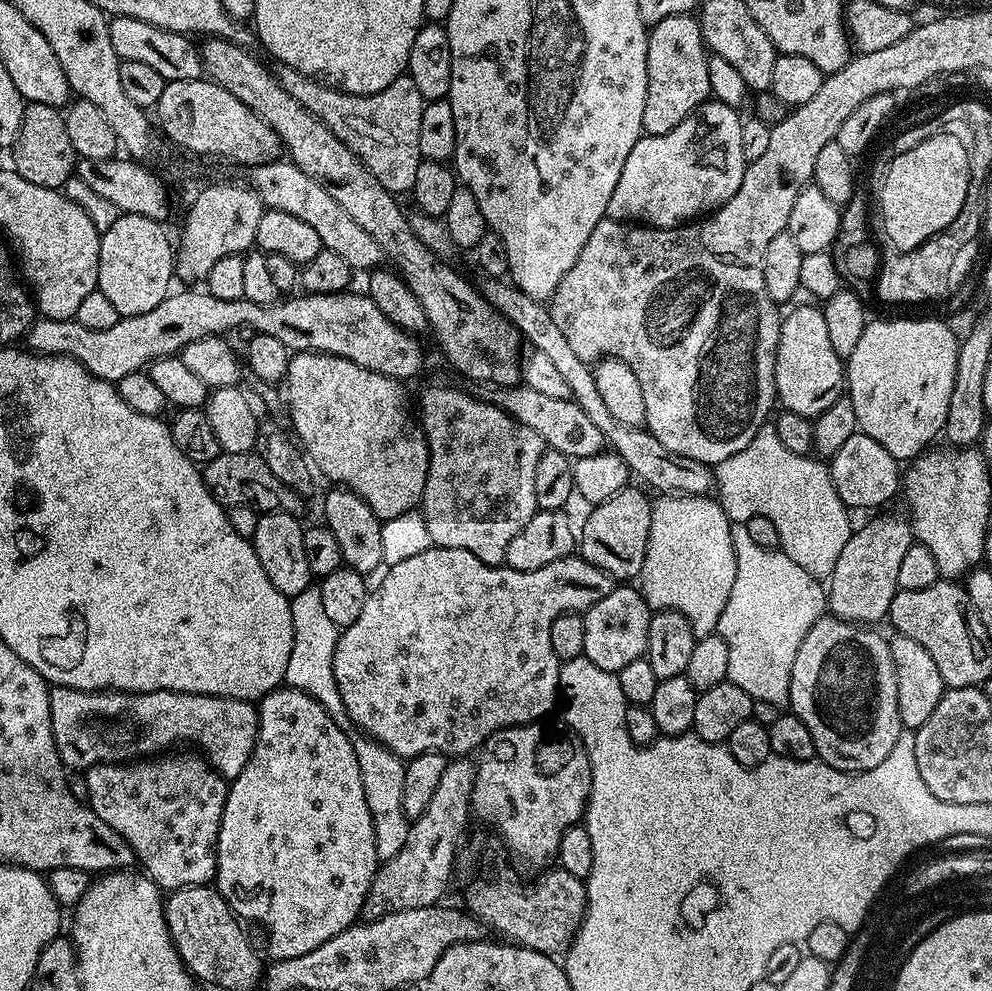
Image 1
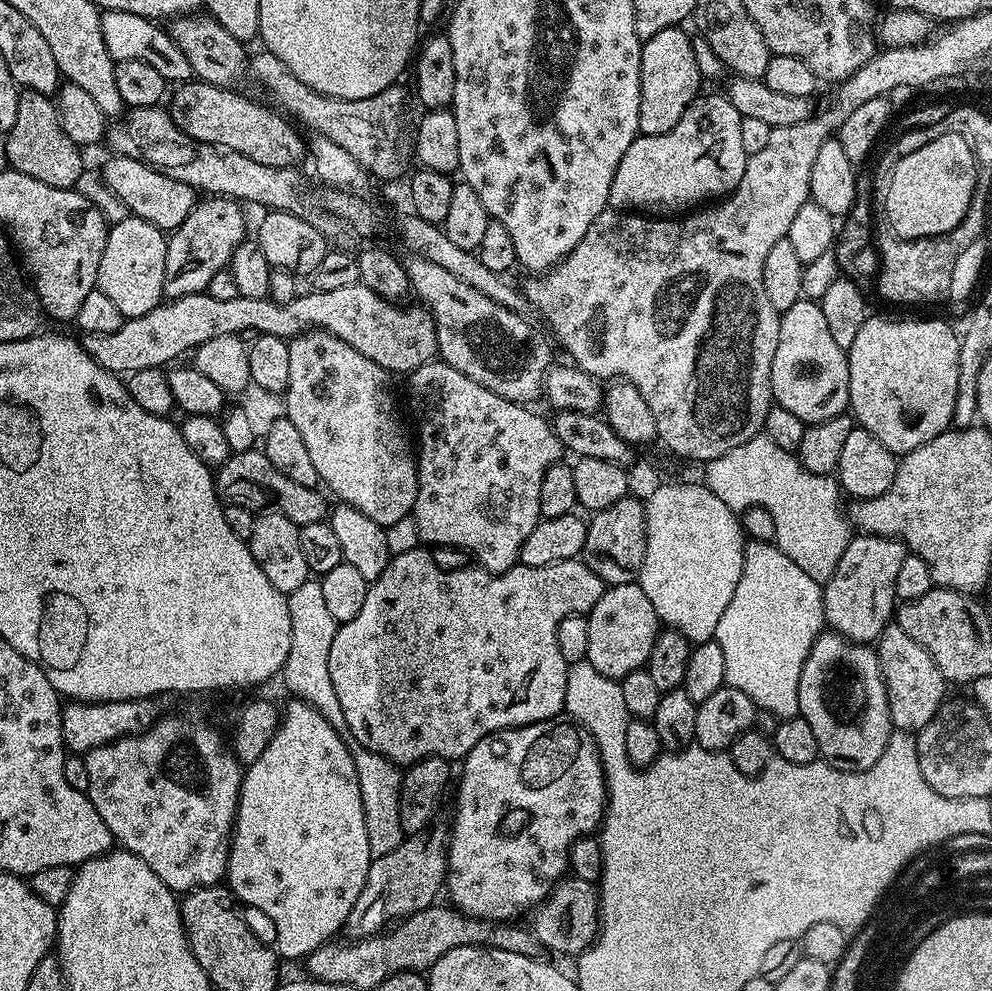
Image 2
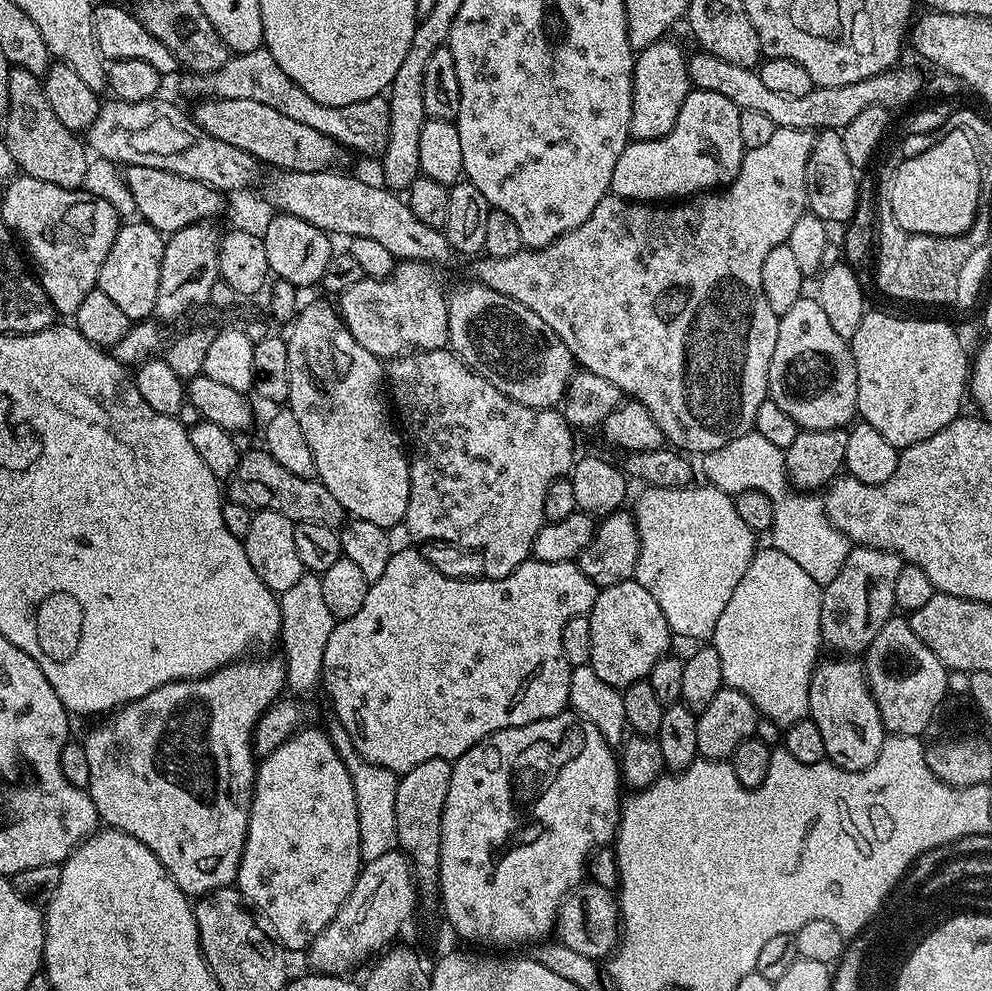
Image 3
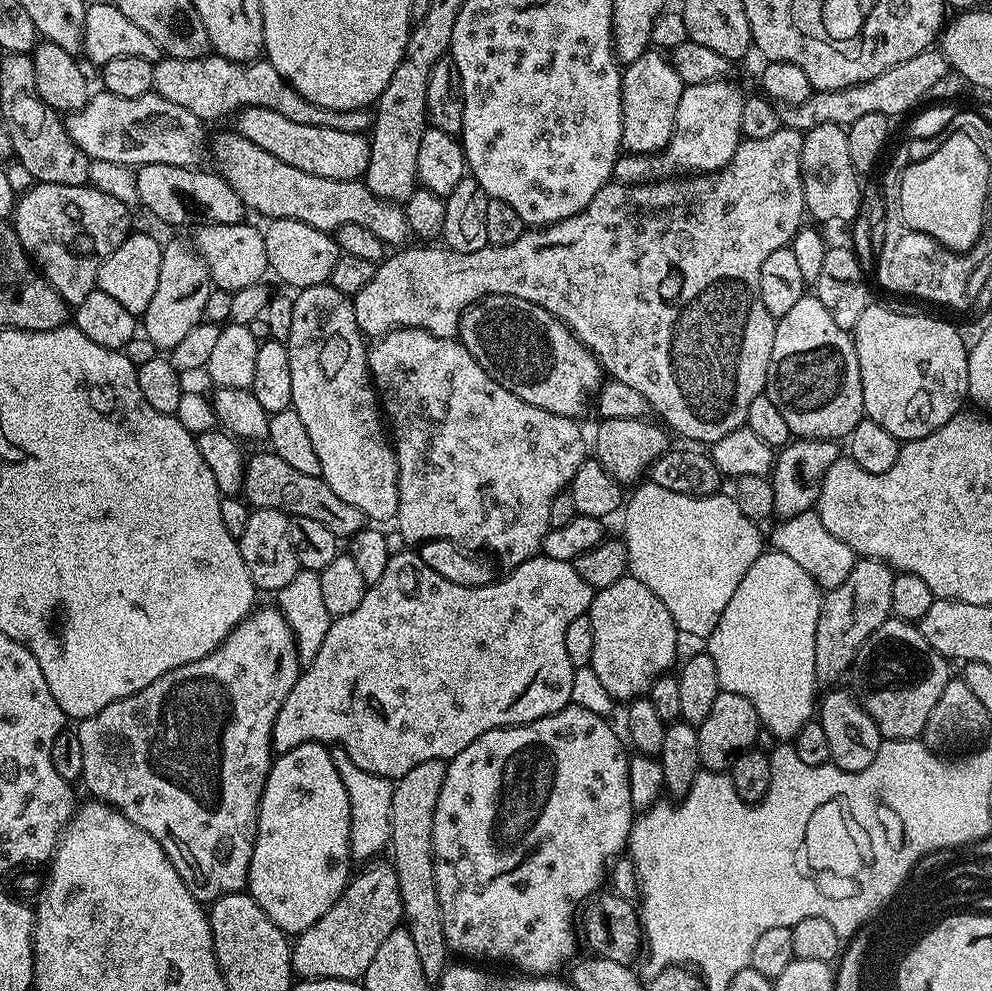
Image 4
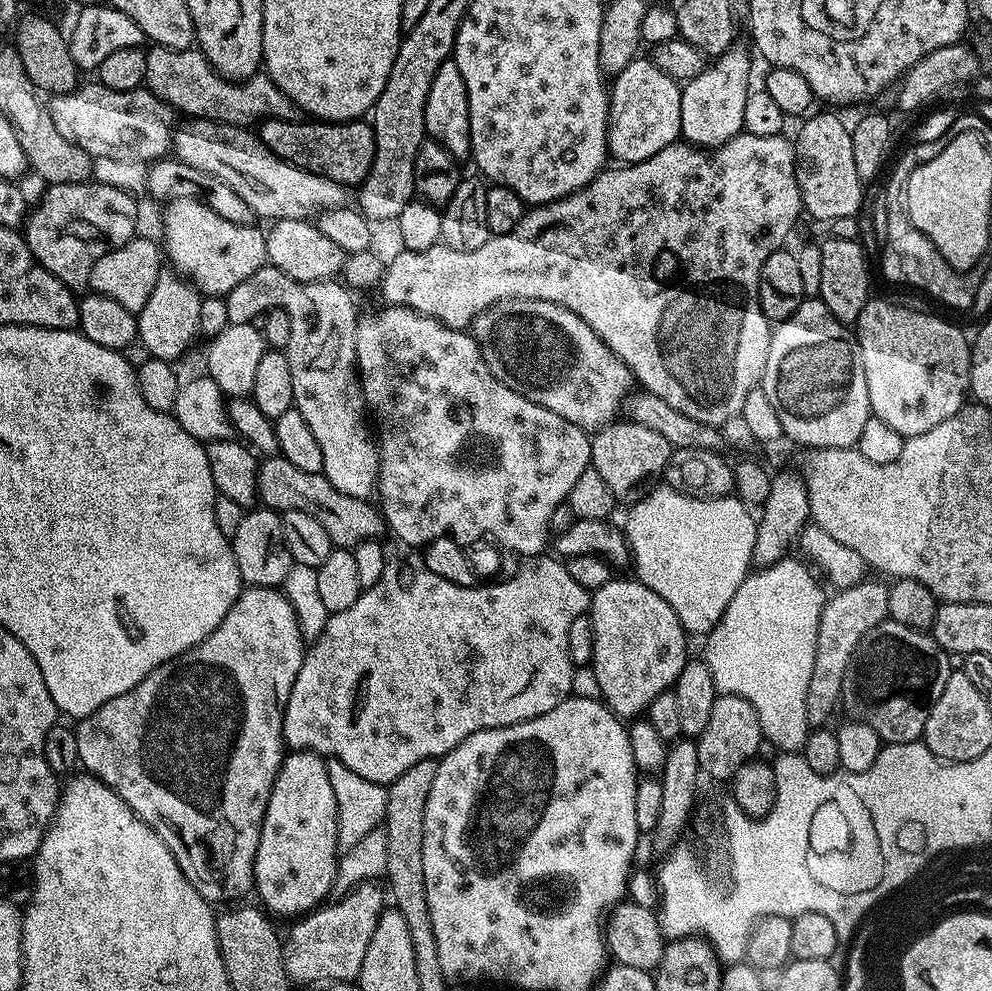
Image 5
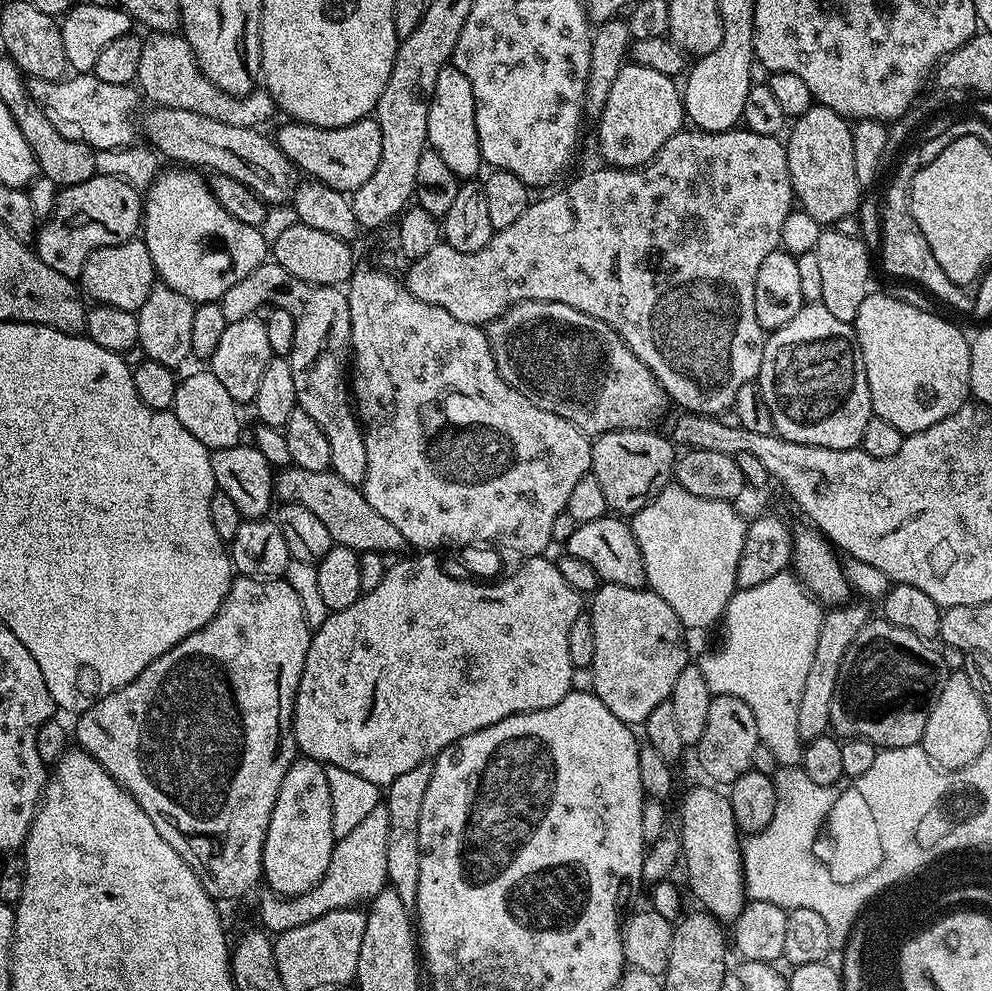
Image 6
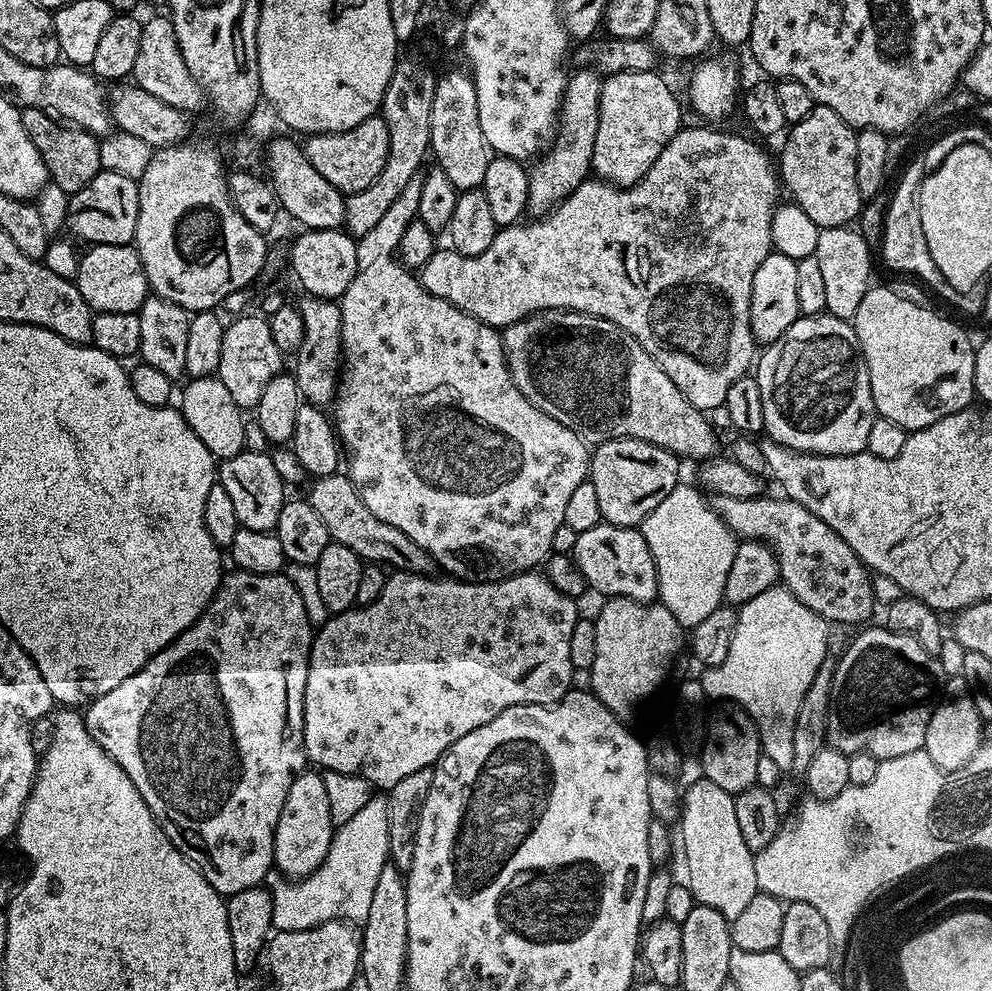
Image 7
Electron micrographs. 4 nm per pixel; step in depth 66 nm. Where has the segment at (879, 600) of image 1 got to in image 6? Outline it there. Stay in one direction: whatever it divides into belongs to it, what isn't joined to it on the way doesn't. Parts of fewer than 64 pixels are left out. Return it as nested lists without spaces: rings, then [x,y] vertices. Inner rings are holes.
[[[855,602],[824,612],[824,621],[818,630],[818,646],[814,646],[814,662],[810,662],[810,674],[806,674],[806,686],[802,686],[802,703],[798,706],[798,734],[801,741],[813,740],[829,731],[832,722],[830,706],[834,702],[846,650],[850,650],[854,638],[858,638],[869,620],[867,606]]]

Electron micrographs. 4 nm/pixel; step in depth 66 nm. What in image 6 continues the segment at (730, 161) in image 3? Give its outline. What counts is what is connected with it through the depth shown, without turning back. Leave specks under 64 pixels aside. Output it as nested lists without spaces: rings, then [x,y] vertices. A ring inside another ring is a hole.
[[[722,40],[722,46],[718,50],[699,57],[691,65],[683,81],[685,84],[682,84],[687,123],[693,129],[711,133],[730,132],[737,127],[744,114],[746,94],[750,94],[754,83],[752,64],[754,65],[754,49],[750,42],[734,44]]]

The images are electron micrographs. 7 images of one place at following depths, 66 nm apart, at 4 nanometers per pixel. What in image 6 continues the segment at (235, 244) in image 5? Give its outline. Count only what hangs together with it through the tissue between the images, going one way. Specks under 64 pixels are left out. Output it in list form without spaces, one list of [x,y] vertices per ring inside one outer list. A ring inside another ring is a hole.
[[[176,170],[180,172],[165,171],[152,181],[150,187],[146,192],[146,199],[142,204],[142,239],[144,245],[150,250],[150,258],[156,267],[157,277],[167,286],[178,290],[178,294],[182,294],[186,298],[190,298],[193,304],[211,304],[213,302],[220,302],[228,296],[230,286],[236,285],[237,282],[242,282],[242,278],[246,278],[246,274],[250,274],[250,270],[258,270],[260,264],[265,263],[270,256],[270,244],[266,239],[264,241],[263,231],[260,228],[250,226],[246,222],[238,222],[238,218],[234,218],[226,209],[223,208],[216,196],[213,194],[207,179],[203,180],[201,173],[196,170]]]

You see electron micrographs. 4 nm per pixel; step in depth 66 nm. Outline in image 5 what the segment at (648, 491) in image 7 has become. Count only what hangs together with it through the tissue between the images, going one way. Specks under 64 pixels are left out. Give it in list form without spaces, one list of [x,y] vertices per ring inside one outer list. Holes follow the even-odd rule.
[[[627,418],[605,424],[591,437],[591,441],[592,463],[590,466],[598,470],[598,474],[602,474],[606,486],[610,486],[610,490],[620,502],[635,501],[638,493],[645,487],[643,484],[647,480],[654,479],[655,476],[657,479],[663,473],[673,451],[672,444],[666,442],[666,438],[658,434],[658,430],[650,430],[650,426],[636,424]]]

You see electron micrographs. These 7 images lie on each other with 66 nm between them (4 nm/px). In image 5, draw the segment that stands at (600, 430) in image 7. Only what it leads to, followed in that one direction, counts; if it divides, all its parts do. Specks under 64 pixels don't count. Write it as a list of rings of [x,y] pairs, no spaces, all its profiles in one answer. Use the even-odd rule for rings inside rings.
[[[503,300],[472,319],[470,335],[476,339],[490,374],[494,374],[498,382],[510,386],[510,390],[522,394],[522,398],[530,398],[530,402],[554,410],[558,418],[566,418],[566,422],[574,422],[574,426],[585,430],[599,430],[617,419],[622,399],[630,390],[628,367],[594,330],[590,330],[590,326],[586,326],[586,322],[582,322],[582,318],[578,318],[578,314],[545,300]]]

